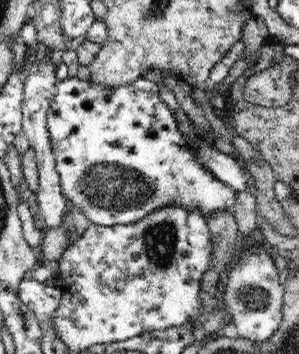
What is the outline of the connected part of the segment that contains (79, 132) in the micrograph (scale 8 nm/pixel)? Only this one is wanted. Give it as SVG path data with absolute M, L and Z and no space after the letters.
M77 76L74 78L66 78L66 80L59 80L56 86L55 95L46 116L46 126L50 133L51 145L53 148L55 167L60 177L60 186L62 194L69 204L73 204L76 208L80 209L80 213L90 221L91 224L112 226L112 225L126 225L134 224L134 222L142 221L146 216L153 214L158 208L164 206L179 206L184 210L198 211L202 213L204 219L208 219L211 215L220 215L221 213L234 212L236 205L236 194L231 186L225 182L214 177L212 174L194 155L194 151L188 147L186 143L186 135L180 131L178 121L174 111L166 105L162 97L160 97L161 85L150 82L143 77L138 78L135 82L124 84L118 87L104 87L101 84L95 84L92 80L81 80Z

